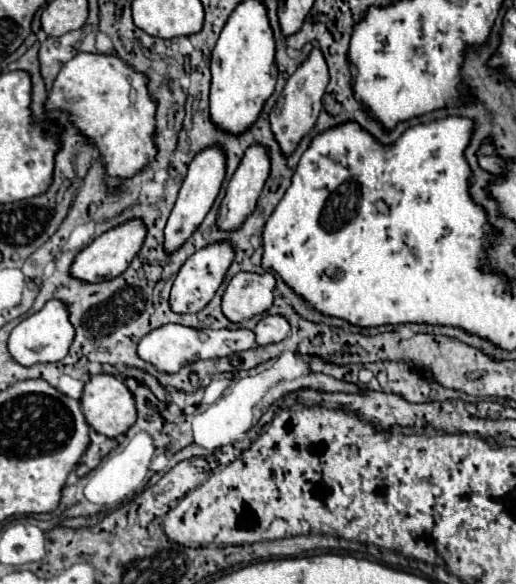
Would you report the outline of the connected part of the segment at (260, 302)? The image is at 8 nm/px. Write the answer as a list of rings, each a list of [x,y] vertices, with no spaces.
[[[238,272],[222,296],[222,310],[232,322],[248,320],[266,312],[274,302],[276,280],[270,272]]]

